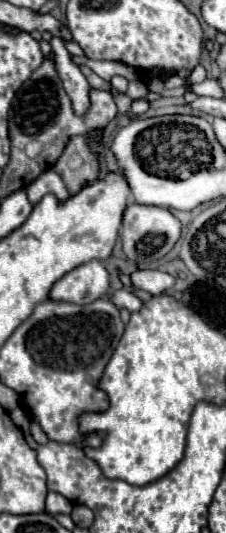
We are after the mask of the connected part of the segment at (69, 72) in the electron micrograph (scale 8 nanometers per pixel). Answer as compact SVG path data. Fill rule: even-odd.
M54 37L50 45L54 51L54 67L58 71L58 77L62 79L66 95L72 101L72 109L76 115L84 115L90 107L90 85L82 75L80 67L70 61L70 53L66 51L64 43Z

